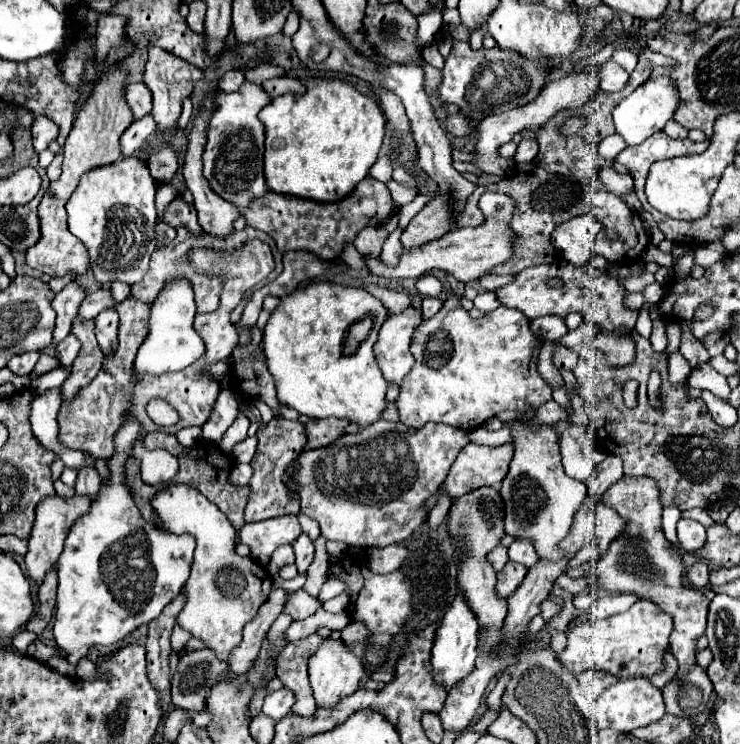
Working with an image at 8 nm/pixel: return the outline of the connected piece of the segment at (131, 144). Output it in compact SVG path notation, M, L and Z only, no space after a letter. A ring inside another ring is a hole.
M150 114L144 116L142 120L132 122L130 128L128 128L128 130L124 132L124 136L122 136L122 156L130 158L130 156L140 148L140 144L142 144L148 136L154 134L154 130L156 130L156 122L154 122L154 118L152 118Z

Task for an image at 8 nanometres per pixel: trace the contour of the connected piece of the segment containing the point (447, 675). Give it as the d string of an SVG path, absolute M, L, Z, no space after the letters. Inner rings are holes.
M462 594L456 596L456 600L452 602L450 610L444 614L438 632L436 632L436 642L432 648L432 668L434 668L434 682L442 684L444 690L452 690L454 686L458 686L462 682L462 678L466 678L468 674L472 674L474 670L474 660L478 656L476 648L478 648L478 622L476 616L470 614L470 608L466 606Z

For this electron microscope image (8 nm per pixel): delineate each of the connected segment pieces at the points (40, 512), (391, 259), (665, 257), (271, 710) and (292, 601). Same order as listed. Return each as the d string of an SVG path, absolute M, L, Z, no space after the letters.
M50 496L50 498L44 498L38 508L36 508L36 520L34 520L34 528L32 528L32 534L30 534L30 542L28 542L28 554L24 558L24 564L26 564L26 570L28 570L28 576L36 582L36 584L42 584L42 580L46 578L46 574L56 568L58 564L58 558L64 550L64 540L72 528L72 524L84 516L86 512L90 510L90 500L84 498L84 496L74 496L70 500L64 500L60 496Z
M396 228L388 238L386 238L386 242L384 242L384 246L382 246L382 260L386 262L386 264L396 264L398 262L398 256L400 256L400 248L402 248L402 244L400 244L400 236L402 236L402 228Z
M650 244L646 249L646 263L655 262L660 266L672 268L674 259L670 253L664 253Z
M282 686L280 690L266 694L262 712L264 712L266 716L270 716L272 720L278 722L280 718L284 718L284 716L290 712L292 706L294 706L294 692L292 692L290 688Z
M296 590L286 600L286 606L284 606L282 612L292 616L292 620L304 620L304 618L312 616L318 608L320 608L320 602L316 598L312 598L304 590Z

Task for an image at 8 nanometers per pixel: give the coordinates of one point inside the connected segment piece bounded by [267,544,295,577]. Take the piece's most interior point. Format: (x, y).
(283, 555)

